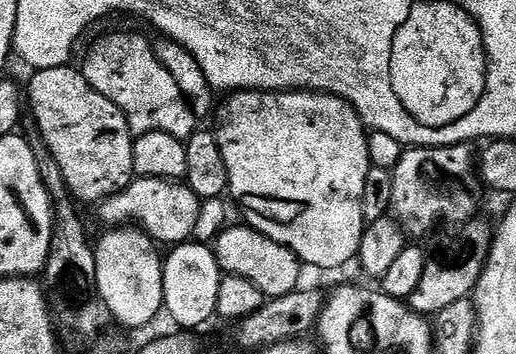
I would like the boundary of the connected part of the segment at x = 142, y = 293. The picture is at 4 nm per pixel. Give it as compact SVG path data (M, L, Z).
M135 228L109 231L94 247L96 254L96 284L106 311L126 329L144 326L164 305L164 261L156 243Z

